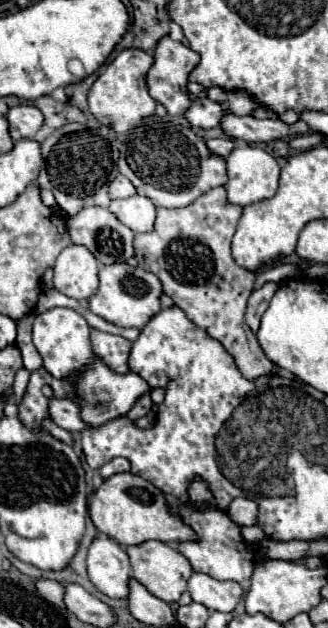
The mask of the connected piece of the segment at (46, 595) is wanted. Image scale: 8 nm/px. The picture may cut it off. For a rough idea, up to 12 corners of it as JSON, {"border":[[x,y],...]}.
{"border":[[37,579],[35,589],[45,601],[65,609],[63,585]]}

